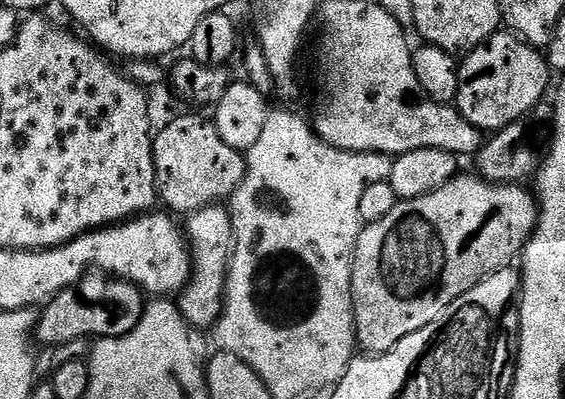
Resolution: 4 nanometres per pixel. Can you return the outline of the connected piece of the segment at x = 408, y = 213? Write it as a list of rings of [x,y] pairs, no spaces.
[[[458,173],[443,187],[415,199],[398,202],[396,209],[375,223],[359,230],[354,250],[352,297],[354,298],[354,333],[363,352],[391,351],[408,333],[432,325],[456,297],[468,293],[484,277],[502,267],[511,266],[521,256],[538,223],[538,205],[522,185],[486,183],[477,174]]]

